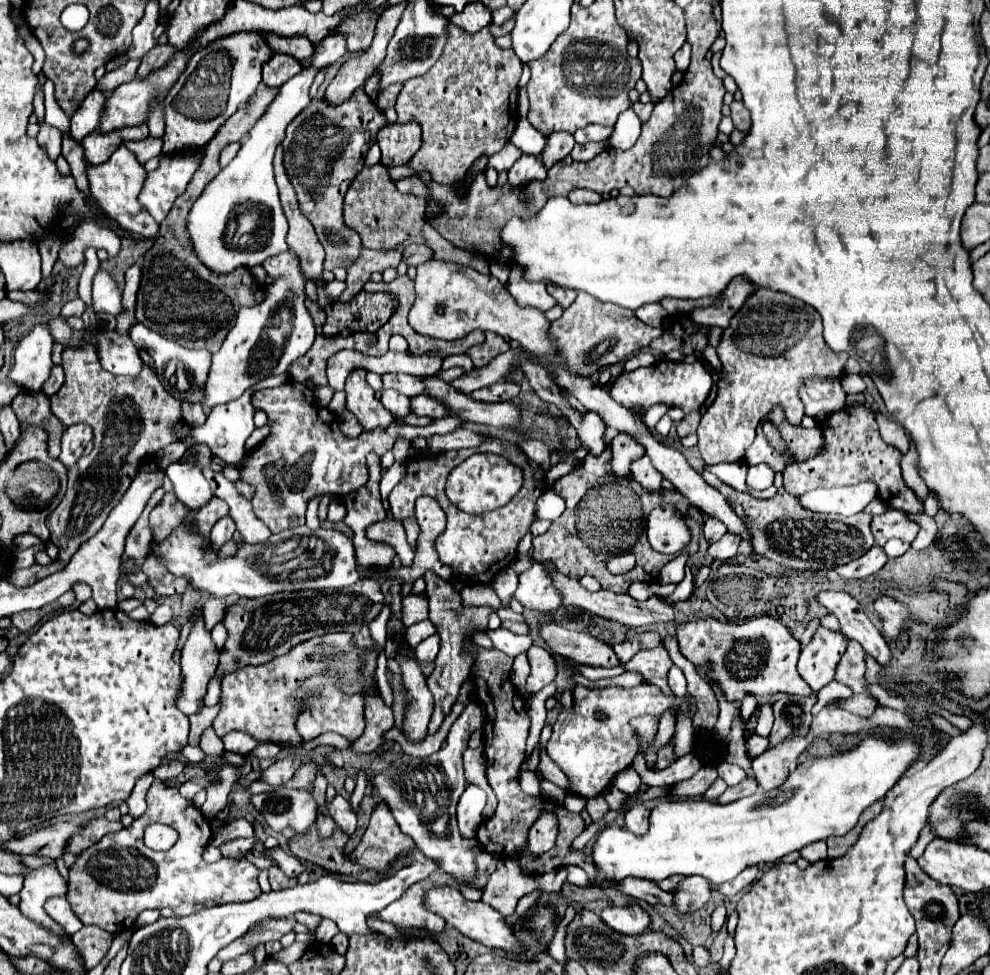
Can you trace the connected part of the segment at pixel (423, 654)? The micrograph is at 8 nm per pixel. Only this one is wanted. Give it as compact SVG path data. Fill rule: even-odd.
M431 635L415 647L417 661L421 661L421 663L433 661L437 657L437 653L439 653L439 635Z

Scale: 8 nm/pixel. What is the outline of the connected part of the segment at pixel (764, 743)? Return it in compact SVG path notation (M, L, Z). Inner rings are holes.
M754 734L748 741L748 751L749 755L751 756L751 760L755 757L761 755L767 748L768 748L769 740L768 738L764 738Z

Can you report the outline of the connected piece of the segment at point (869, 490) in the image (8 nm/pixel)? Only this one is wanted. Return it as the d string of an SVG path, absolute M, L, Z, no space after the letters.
M869 481L855 487L833 487L833 489L815 489L803 493L801 505L817 513L841 513L855 515L863 511L877 497L877 487Z

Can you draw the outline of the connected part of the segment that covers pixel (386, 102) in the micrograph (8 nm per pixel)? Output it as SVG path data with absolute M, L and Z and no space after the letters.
M401 83L401 85L389 85L389 89L383 89L381 95L377 97L377 105L379 105L381 109L393 107L395 101L397 101L397 93L401 91L401 87L403 87L403 83Z

